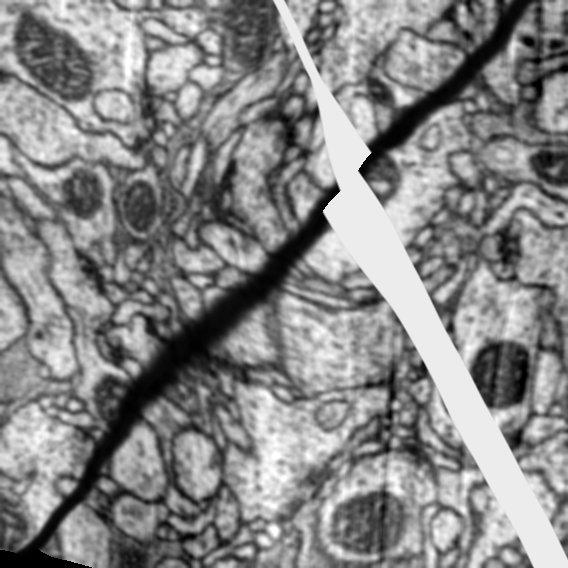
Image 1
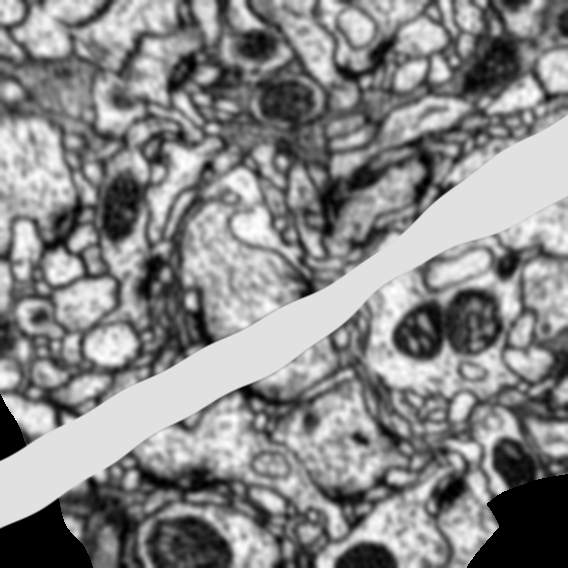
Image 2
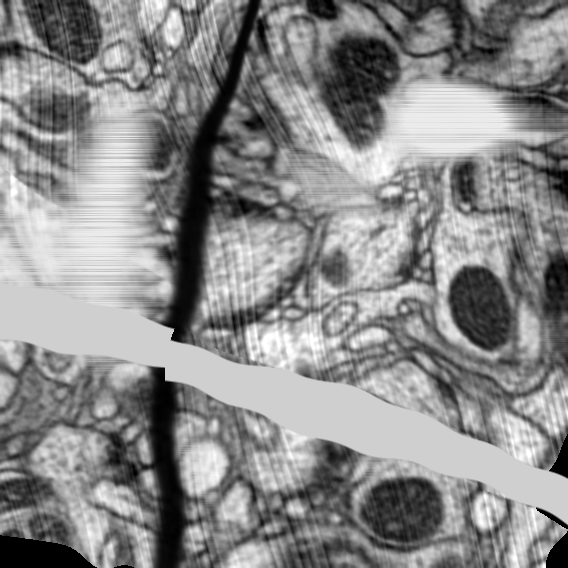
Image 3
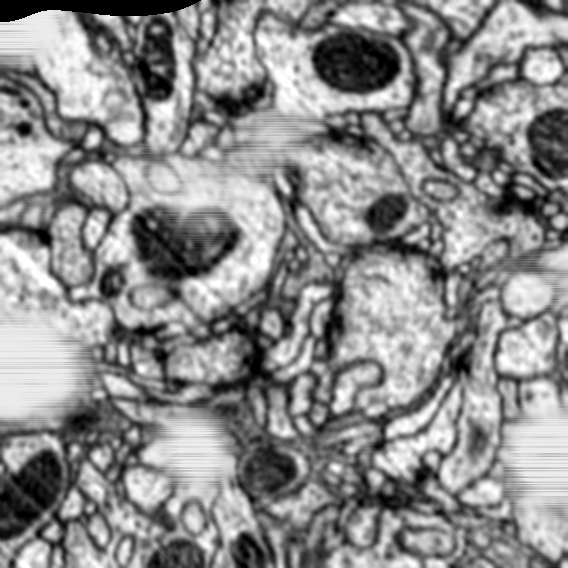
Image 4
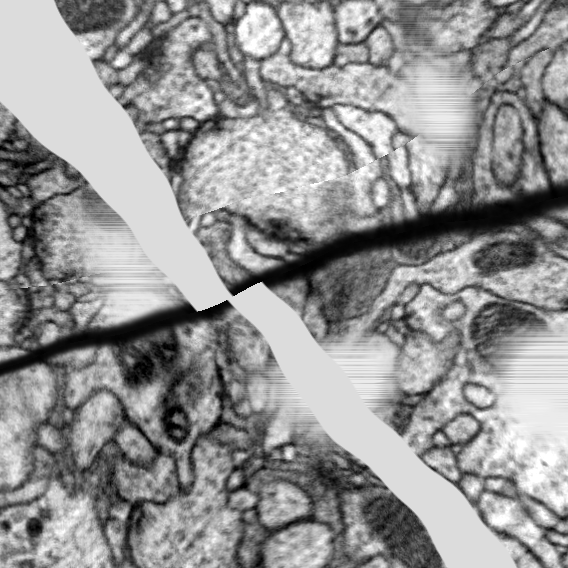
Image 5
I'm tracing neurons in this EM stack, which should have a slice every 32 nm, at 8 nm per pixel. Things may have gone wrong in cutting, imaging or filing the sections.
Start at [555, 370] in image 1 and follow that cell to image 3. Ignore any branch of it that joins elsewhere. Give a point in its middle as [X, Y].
[528, 321]

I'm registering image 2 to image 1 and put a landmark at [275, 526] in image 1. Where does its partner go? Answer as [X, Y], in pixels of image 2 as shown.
[134, 481]

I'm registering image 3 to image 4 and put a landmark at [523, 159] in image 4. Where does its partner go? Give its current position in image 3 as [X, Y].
[387, 470]

